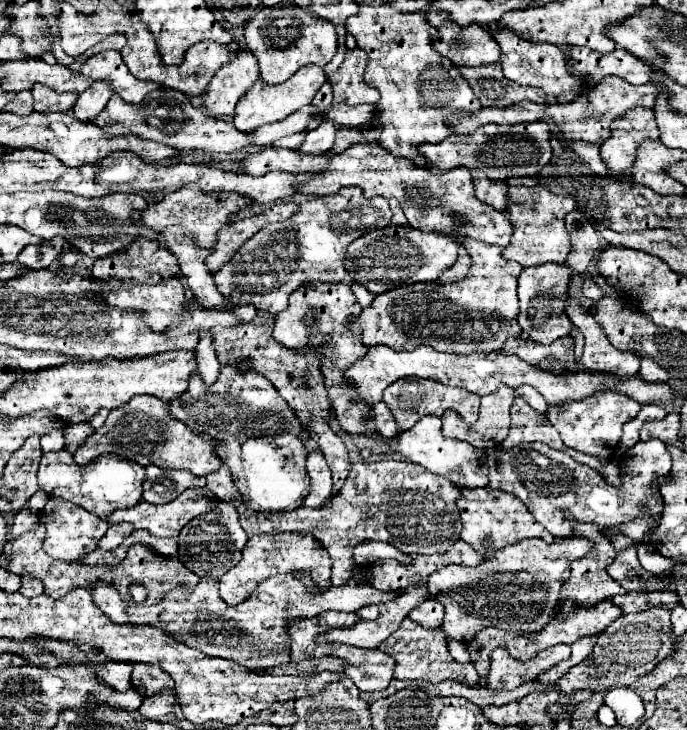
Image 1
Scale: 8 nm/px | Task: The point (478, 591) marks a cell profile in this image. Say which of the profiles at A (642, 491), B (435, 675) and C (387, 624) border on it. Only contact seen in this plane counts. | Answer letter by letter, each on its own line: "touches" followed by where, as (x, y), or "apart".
A: touches (562, 536)
B: touches (444, 631)
C: touches (446, 566)

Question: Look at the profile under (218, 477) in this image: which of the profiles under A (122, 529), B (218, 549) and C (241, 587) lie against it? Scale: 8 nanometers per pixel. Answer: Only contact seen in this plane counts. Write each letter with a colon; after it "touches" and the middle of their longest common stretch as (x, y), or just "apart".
A: apart
B: touches (237, 513)
C: touches (286, 531)

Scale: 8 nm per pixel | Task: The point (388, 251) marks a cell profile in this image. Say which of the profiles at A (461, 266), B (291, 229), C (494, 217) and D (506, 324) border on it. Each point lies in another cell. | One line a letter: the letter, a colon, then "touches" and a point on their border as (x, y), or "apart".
A: touches (450, 267)
B: touches (344, 259)
C: touches (435, 232)
D: touches (392, 287)

